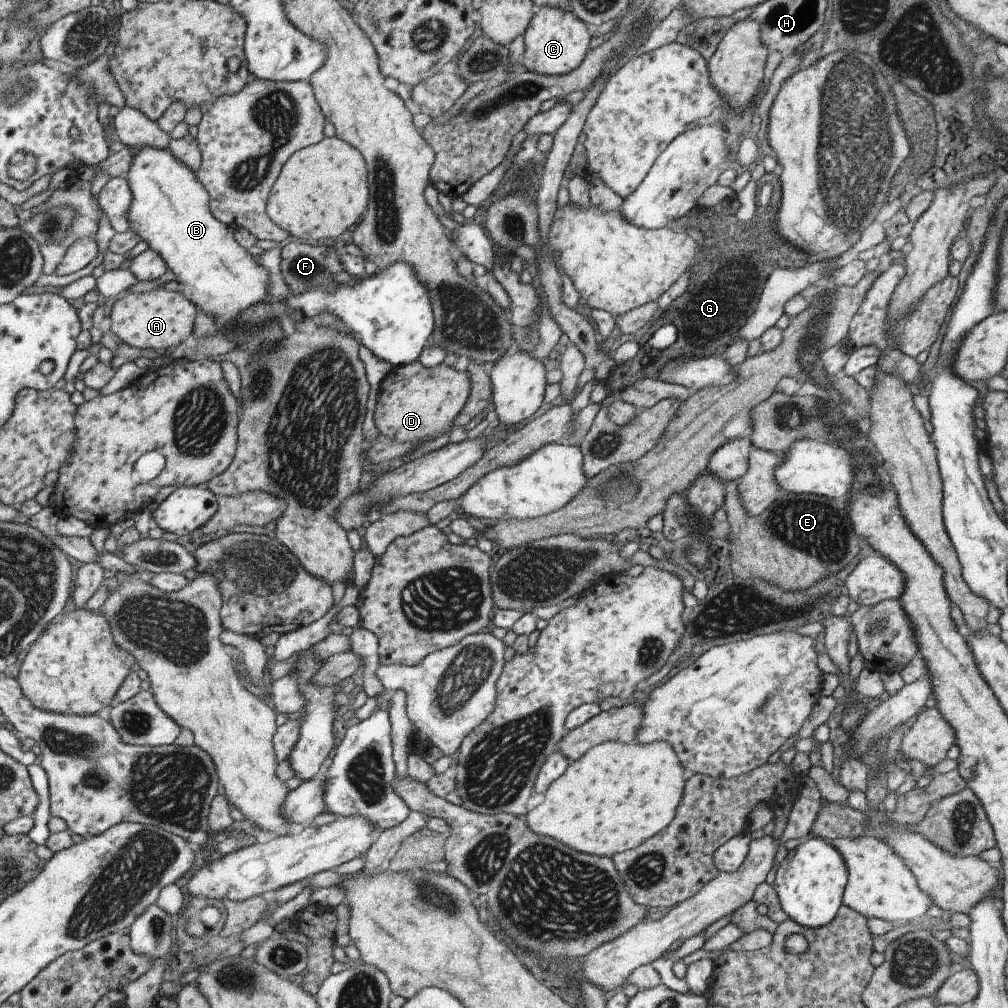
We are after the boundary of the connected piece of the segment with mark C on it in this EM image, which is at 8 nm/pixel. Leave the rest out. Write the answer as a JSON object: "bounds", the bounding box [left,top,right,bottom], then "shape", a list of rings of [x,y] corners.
{"bounds":[520,7,591,77],"shape":[[[554,7],[537,8],[523,36],[525,51],[520,58],[522,70],[549,77],[560,77],[577,69],[588,54],[591,38],[584,22],[571,12],[571,8],[562,11]]]}

